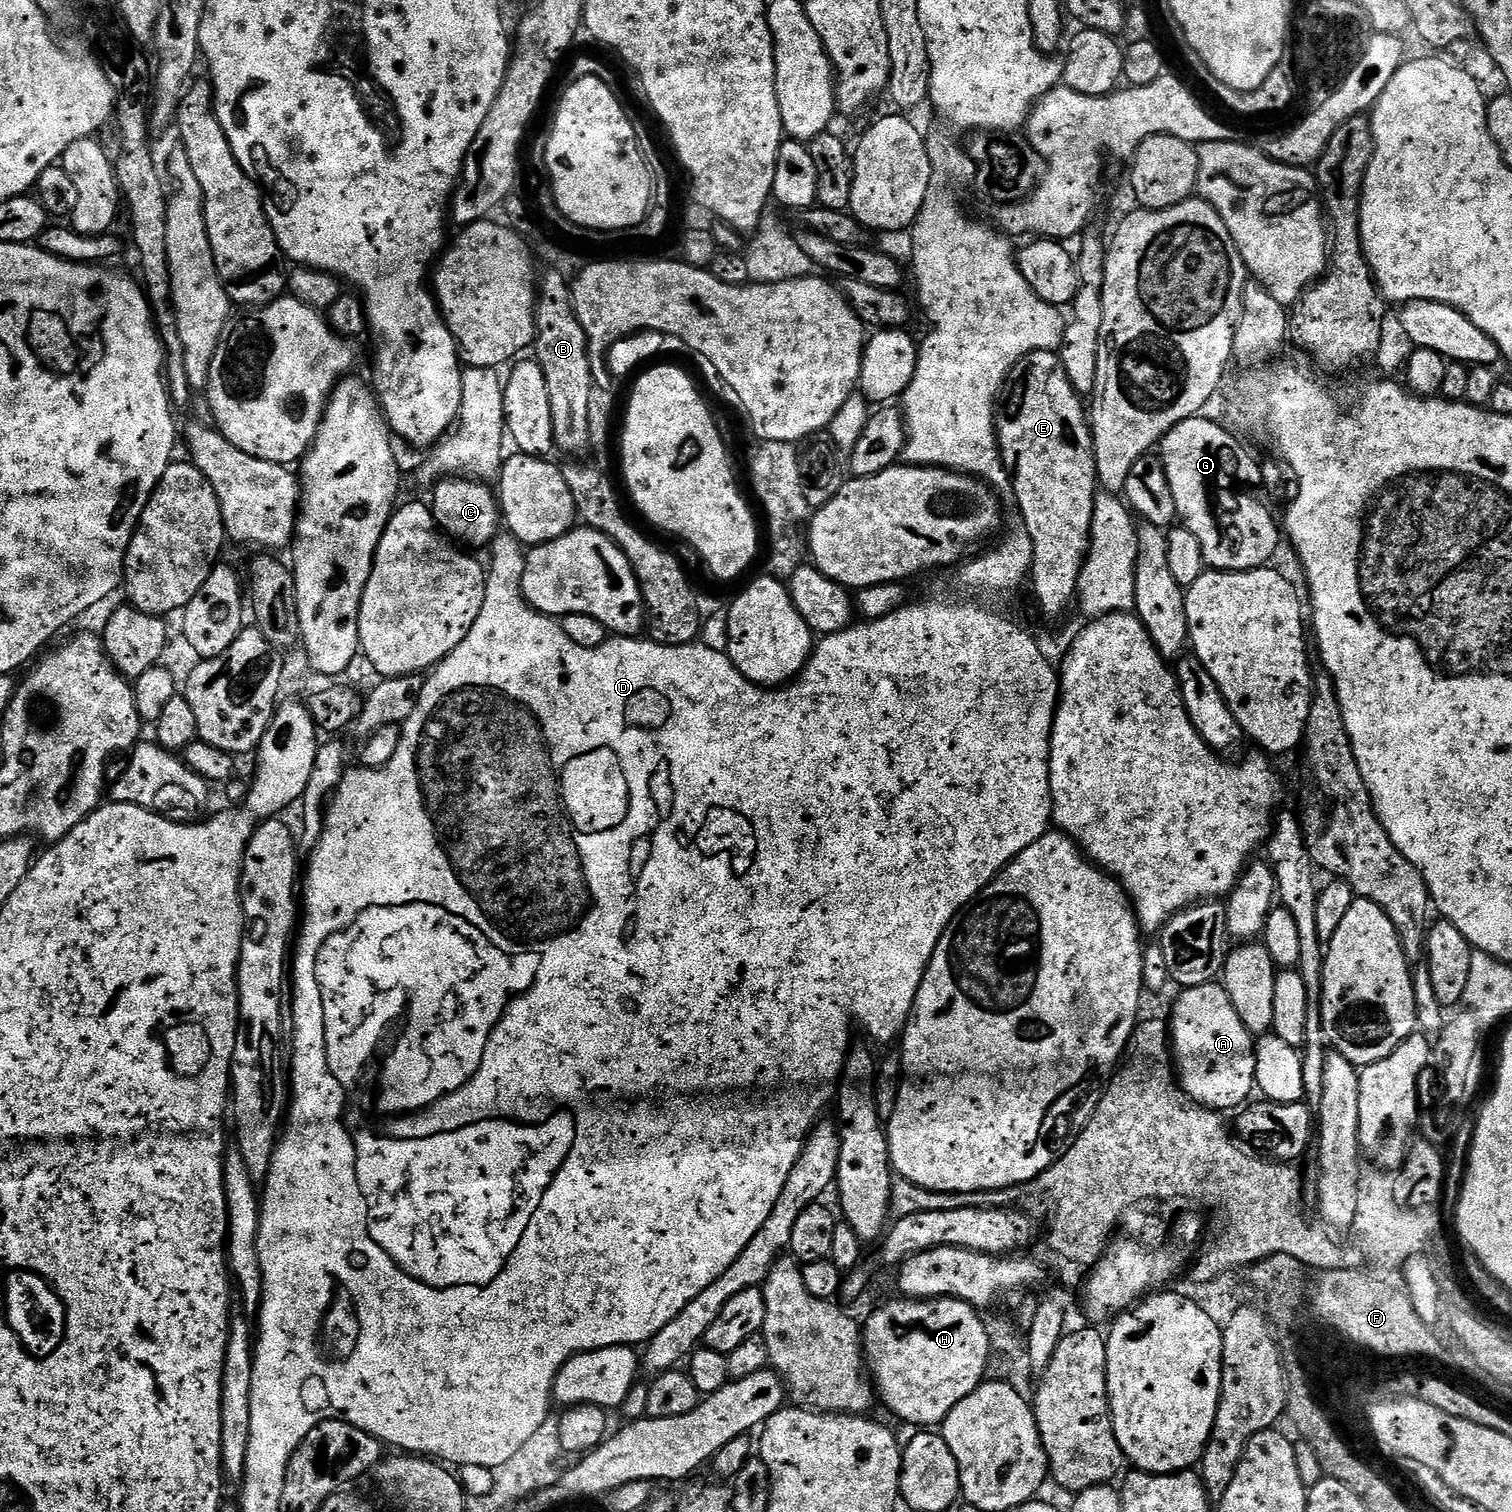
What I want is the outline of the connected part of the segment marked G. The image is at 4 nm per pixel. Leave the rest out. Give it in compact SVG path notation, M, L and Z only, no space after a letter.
M1192 417L1184 419L1174 426L1164 435L1163 439L1158 445L1158 455L1163 462L1163 468L1166 470L1167 481L1170 482L1170 490L1174 495L1174 502L1176 506L1176 514L1179 523L1183 527L1190 530L1190 534L1194 534L1194 538L1198 538L1198 542L1202 544L1202 554L1204 555L1205 565L1209 569L1218 572L1249 572L1255 568L1265 567L1269 563L1268 560L1276 552L1276 547L1279 546L1280 540L1282 544L1282 532L1276 524L1272 521L1272 512L1264 505L1264 491L1263 491L1263 478L1262 470L1259 461L1255 461L1247 452L1247 450L1238 442L1237 438L1219 422L1208 421L1202 417Z

